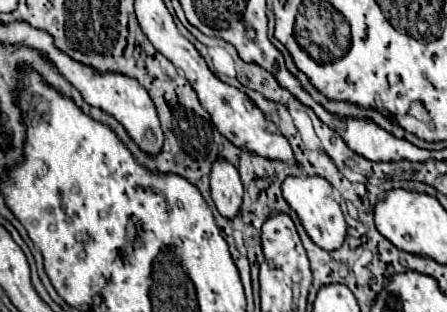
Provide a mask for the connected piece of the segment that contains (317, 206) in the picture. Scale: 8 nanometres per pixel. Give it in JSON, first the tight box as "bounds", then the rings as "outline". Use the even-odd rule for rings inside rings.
{"bounds":[282,176,346,252],"outline":[[[288,176],[282,184],[282,196],[288,202],[288,206],[296,212],[296,216],[300,218],[306,234],[310,236],[310,240],[324,248],[326,252],[338,250],[344,242],[346,236],[346,220],[344,214],[340,210],[340,204],[332,198],[332,186],[318,176],[308,176],[308,178],[296,178],[296,176]]]}

